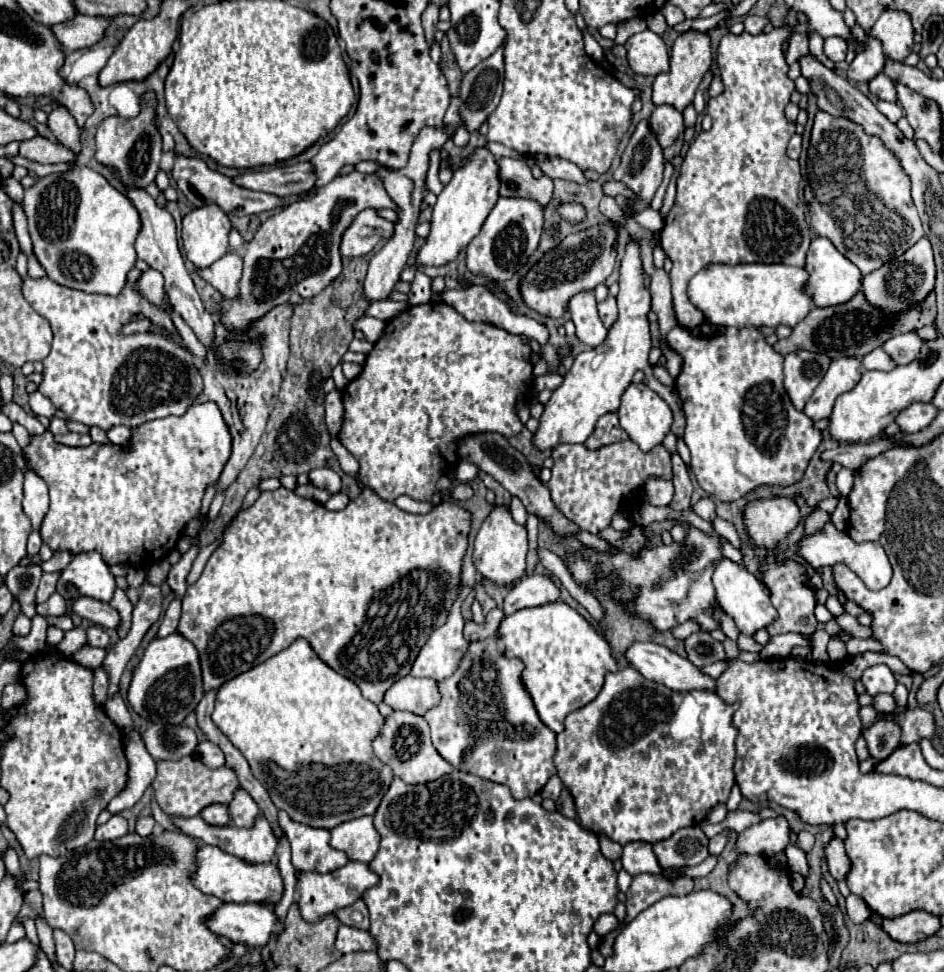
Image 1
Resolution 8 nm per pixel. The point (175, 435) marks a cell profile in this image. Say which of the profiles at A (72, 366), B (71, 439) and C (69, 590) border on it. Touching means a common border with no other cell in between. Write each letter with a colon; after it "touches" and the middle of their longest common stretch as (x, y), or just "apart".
A: touches (176, 415)
B: touches (69, 445)
C: touches (98, 553)

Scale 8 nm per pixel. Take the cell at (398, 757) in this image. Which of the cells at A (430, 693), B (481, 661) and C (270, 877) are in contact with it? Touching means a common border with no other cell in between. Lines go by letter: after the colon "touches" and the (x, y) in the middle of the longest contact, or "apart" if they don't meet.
A: touches (408, 711)
B: touches (434, 745)
C: apart

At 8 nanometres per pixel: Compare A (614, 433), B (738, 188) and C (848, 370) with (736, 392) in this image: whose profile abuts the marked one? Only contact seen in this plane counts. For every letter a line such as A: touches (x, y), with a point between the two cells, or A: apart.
A: apart
B: touches (684, 327)
C: touches (808, 415)

